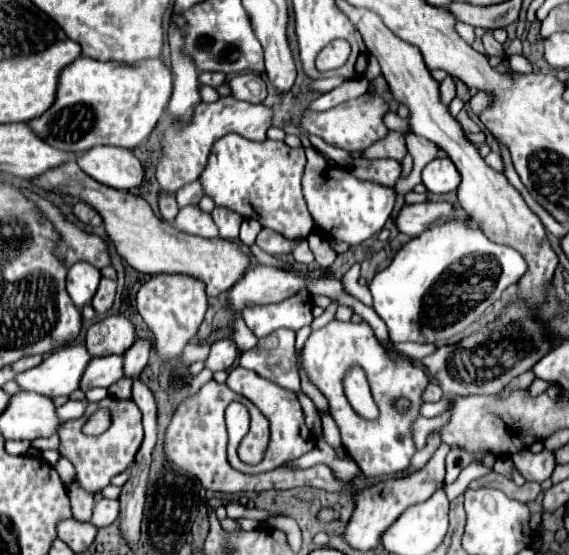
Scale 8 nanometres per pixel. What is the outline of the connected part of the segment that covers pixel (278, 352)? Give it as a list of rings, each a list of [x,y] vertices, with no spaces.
[[[281,329],[259,339],[255,349],[241,355],[239,365],[275,381],[285,389],[299,391],[299,373],[295,365],[295,331]]]

